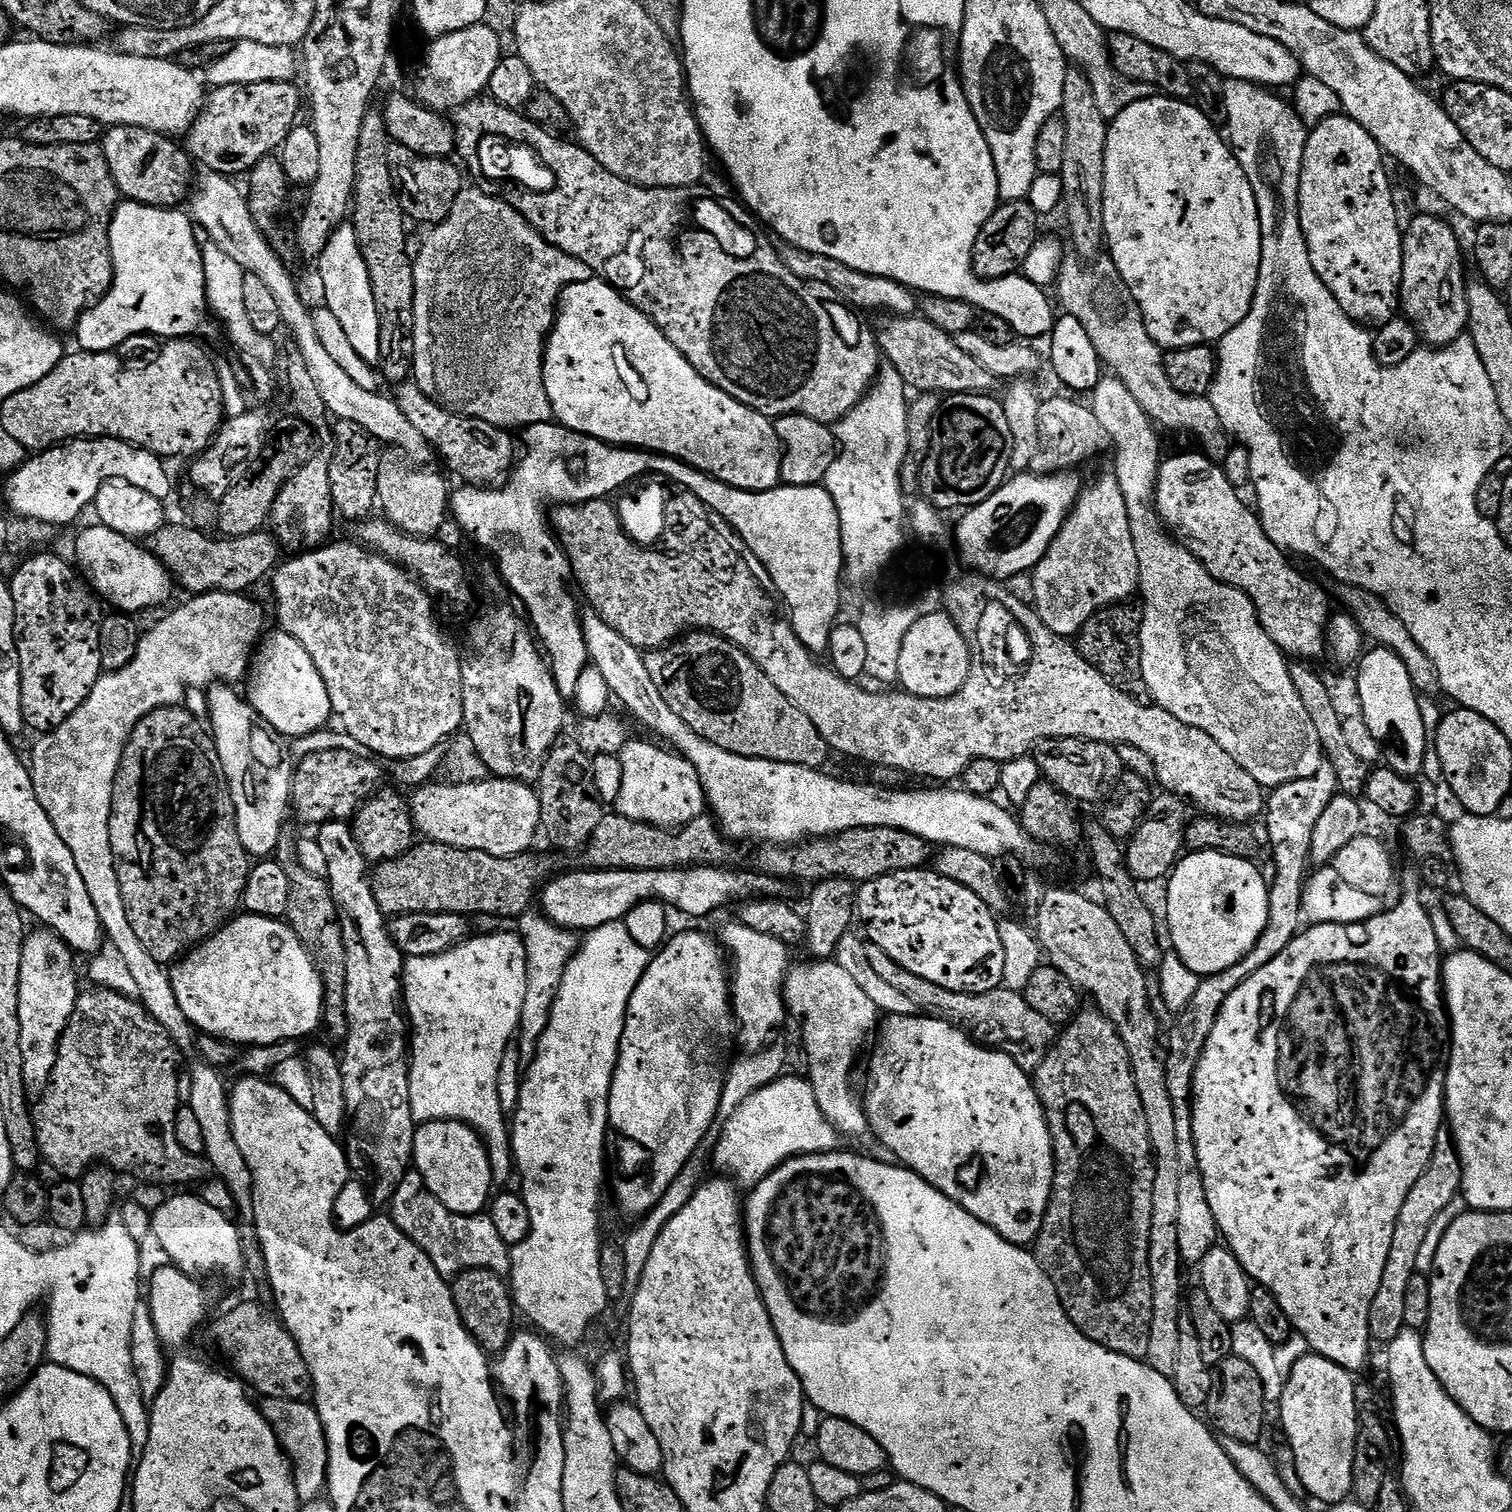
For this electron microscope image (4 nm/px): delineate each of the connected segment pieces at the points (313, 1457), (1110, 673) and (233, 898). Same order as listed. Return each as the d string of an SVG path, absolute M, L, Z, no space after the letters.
M265 1399L263 1403L262 1411L266 1422L270 1422L274 1434L280 1440L281 1448L292 1461L292 1477L301 1505L321 1499L328 1486L328 1443L322 1418L311 1403L302 1400Z
M1135 603L1112 604L1096 612L1078 633L1078 647L1082 658L1090 662L1113 684L1129 694L1145 691L1142 678L1142 650L1140 649L1140 624L1144 621L1143 611Z
M169 706L154 710L150 714L146 714L146 718L142 718L138 722L138 726L134 726L120 759L118 774L114 782L112 813L110 814L110 846L114 854L118 882L122 886L122 902L126 902L126 914L130 918L130 926L134 926L134 934L138 934L138 942L142 942L142 946L146 946L146 950L150 950L150 958L154 958L160 964L168 966L179 961L197 944L220 931L229 920L233 919L234 913L241 907L248 881L250 857L244 851L242 842L238 838L231 788L209 729L201 721L192 717L183 706Z

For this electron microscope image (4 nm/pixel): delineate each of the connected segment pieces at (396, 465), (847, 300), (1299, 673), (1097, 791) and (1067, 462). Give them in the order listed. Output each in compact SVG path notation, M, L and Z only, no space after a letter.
M395 450L389 453L383 457L382 467L378 470L376 498L379 507L384 507L383 515L411 536L435 537L444 519L450 516L450 487L438 473L427 472L427 467L409 462Z
M784 246L779 249L779 254L786 270L790 270L790 273L803 280L822 282L822 286L830 286L830 290L834 290L845 305L853 309L877 308L875 310L877 313L893 316L911 316L917 311L918 300L912 289L905 288L904 285L890 278L867 276L842 262L837 262L834 258L826 258L826 254L810 254L801 248Z
M1298 660L1291 663L1289 668L1291 681L1294 683L1296 691L1298 691L1298 696L1302 699L1302 706L1305 707L1306 714L1309 715L1318 733L1318 742L1322 746L1326 762L1334 766L1334 774L1338 778L1339 791L1346 796L1363 797L1368 786L1370 765L1362 762L1362 758L1358 758L1358 754L1354 754L1352 747L1346 743L1341 724L1343 715L1338 712L1327 684L1313 669L1315 667L1309 663Z
M1046 738L1037 742L1034 759L1040 768L1041 777L1068 795L1069 800L1084 804L1096 804L1108 799L1120 783L1122 765L1116 745L1078 738Z
M1056 396L1053 398L1053 400L1045 399L1043 403L1041 403L1040 409L1038 410L1038 434L1040 435L1040 451L1037 452L1036 457L1032 459L1031 466L1031 471L1036 474L1051 474L1053 472L1063 472L1065 470L1075 469L1077 467L1075 464L1080 464L1083 462L1083 460L1090 459L1091 456L1099 450L1100 443L1105 443L1106 440L1102 426L1098 422L1098 418L1094 418L1091 407L1089 407L1087 403L1079 404L1079 402L1076 400L1067 400L1067 398L1064 396Z

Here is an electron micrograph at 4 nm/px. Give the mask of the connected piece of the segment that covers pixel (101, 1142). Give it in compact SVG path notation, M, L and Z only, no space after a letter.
M101 987L92 991L77 995L74 1014L60 1035L56 1068L50 1083L39 1093L40 1101L34 1104L37 1144L43 1163L64 1178L79 1178L93 1166L107 1166L117 1174L129 1172L145 1184L199 1185L209 1179L210 1165L204 1156L182 1150L174 1134L176 1110L182 1104L181 1049L139 999Z

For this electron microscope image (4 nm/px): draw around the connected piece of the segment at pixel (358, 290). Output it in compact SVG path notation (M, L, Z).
M345 222L336 227L326 242L326 250L318 258L320 264L320 284L324 287L323 303L342 322L346 338L362 359L373 366L380 363L380 319L378 306L374 306L374 290L370 286L370 274L366 270L366 258L358 246L358 234L351 223Z

